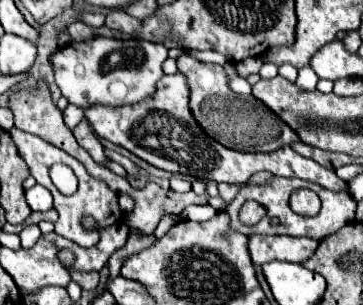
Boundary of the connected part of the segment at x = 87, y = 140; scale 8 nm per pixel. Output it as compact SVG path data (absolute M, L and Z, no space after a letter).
M85 119L73 129L73 135L75 135L77 143L93 157L95 163L99 163L101 167L105 167L105 165L111 161L111 159L105 155L105 149L103 149L103 145L101 145L101 141L93 135L93 131L91 131L91 127L89 127L89 123L87 123Z

